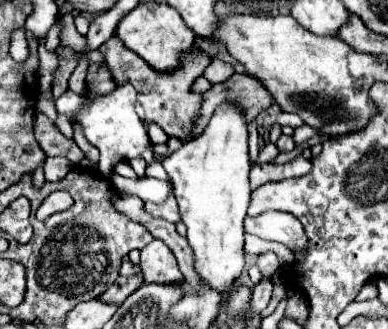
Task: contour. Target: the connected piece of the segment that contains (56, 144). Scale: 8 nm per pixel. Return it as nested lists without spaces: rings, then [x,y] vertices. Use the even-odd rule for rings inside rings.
[[[37,111],[35,115],[35,139],[37,143],[41,145],[41,149],[53,157],[53,155],[61,155],[61,157],[67,157],[73,165],[79,165],[79,161],[85,157],[83,151],[77,147],[77,143],[73,139],[67,139],[57,125],[53,125],[49,121],[49,117],[41,111]]]

